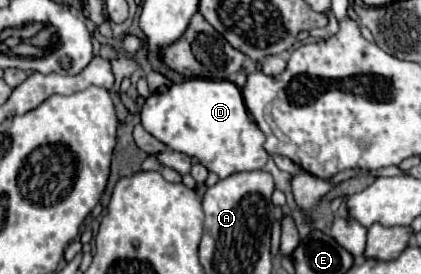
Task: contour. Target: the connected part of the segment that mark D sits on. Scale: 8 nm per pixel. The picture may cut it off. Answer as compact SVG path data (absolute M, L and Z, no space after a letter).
M186 79L160 95L150 95L140 111L142 127L168 149L196 157L208 171L226 179L234 173L262 169L268 161L264 133L250 119L242 91L232 81Z

